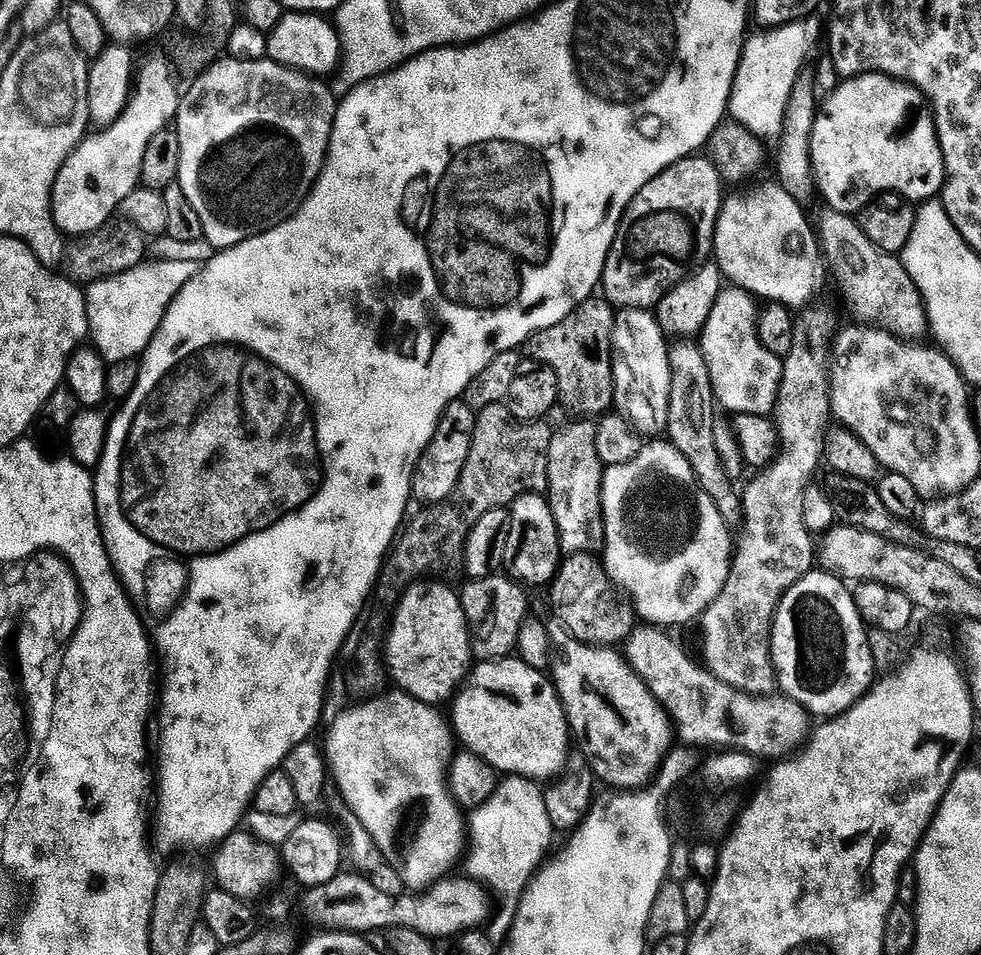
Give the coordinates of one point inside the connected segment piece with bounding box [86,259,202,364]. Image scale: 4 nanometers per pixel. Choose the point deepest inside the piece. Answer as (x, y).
(125, 310)

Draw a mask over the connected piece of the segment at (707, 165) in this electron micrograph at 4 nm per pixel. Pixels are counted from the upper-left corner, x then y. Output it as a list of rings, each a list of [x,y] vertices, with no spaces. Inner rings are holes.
[[[693,154],[672,164],[662,174],[658,174],[642,190],[638,190],[635,198],[628,203],[628,208],[624,214],[632,212],[648,212],[650,208],[680,208],[680,210],[690,210],[690,214],[696,214],[696,220],[702,218],[702,232],[700,240],[704,244],[713,244],[716,242],[716,220],[720,216],[720,206],[722,195],[720,196],[720,184],[722,177],[716,164],[704,154]]]

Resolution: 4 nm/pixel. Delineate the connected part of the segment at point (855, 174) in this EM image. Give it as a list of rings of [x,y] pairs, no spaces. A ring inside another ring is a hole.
[[[866,72],[863,76],[853,76],[840,82],[832,94],[822,101],[822,110],[817,111],[816,121],[810,138],[810,154],[812,155],[812,173],[815,176],[815,187],[819,195],[824,195],[823,203],[833,208],[836,212],[847,213],[851,204],[859,205],[860,196],[852,192],[856,187],[865,188],[871,194],[883,194],[897,192],[905,200],[913,202],[927,202],[941,195],[944,186],[944,155],[940,149],[940,143],[936,137],[936,117],[933,116],[931,107],[924,99],[924,93],[919,88],[912,87],[902,80],[894,80],[890,76],[884,76],[881,72]]]

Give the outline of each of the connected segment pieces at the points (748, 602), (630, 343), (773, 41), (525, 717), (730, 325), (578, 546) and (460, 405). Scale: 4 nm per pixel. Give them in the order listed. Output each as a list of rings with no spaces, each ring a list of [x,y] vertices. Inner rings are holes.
[[[736,536],[734,551],[732,553],[732,569],[726,578],[726,586],[722,586],[722,592],[714,598],[714,602],[704,611],[704,615],[698,621],[698,627],[704,631],[704,658],[703,663],[707,671],[717,676],[737,693],[744,693],[752,697],[771,697],[778,688],[776,668],[768,668],[768,661],[772,659],[772,622],[776,619],[776,609],[780,606],[780,600],[784,597],[786,588],[790,582],[782,574],[794,574],[793,576],[805,576],[813,571],[818,560],[818,552],[814,547],[814,540],[776,540],[776,536],[768,536],[768,540],[748,540],[748,536],[742,536],[744,540]]]
[[[624,306],[617,311],[612,331],[612,373],[616,387],[614,404],[644,434],[663,433],[668,426],[672,371],[668,357],[670,340],[666,337],[659,319],[649,309]]]
[[[801,20],[789,21],[760,32],[745,41],[728,108],[735,123],[770,144],[779,141],[782,134],[790,96],[807,65],[805,62],[818,30],[812,20]]]
[[[501,658],[498,660],[484,660],[477,663],[475,667],[469,671],[466,677],[466,684],[469,685],[461,687],[456,692],[454,699],[451,701],[452,718],[450,716],[450,724],[454,729],[454,736],[457,741],[464,743],[463,747],[467,751],[476,756],[480,756],[492,768],[500,774],[515,774],[525,778],[531,778],[537,782],[548,782],[553,778],[559,777],[565,771],[569,760],[570,746],[568,746],[568,736],[570,740],[570,729],[568,727],[568,719],[564,713],[564,707],[560,701],[560,695],[556,692],[556,685],[552,683],[551,679],[543,671],[532,669],[523,660],[519,658]]]
[[[728,286],[721,291],[710,310],[710,318],[698,336],[706,366],[710,370],[716,403],[729,414],[771,417],[783,377],[782,360],[759,340],[758,306],[751,292]]]
[[[580,418],[557,431],[550,442],[547,502],[553,512],[560,550],[565,557],[583,552],[600,554],[604,550],[604,511],[602,482],[606,465],[600,460],[597,425],[591,419]]]
[[[458,399],[442,414],[438,426],[434,430],[434,438],[426,446],[422,458],[416,463],[412,479],[413,499],[423,505],[437,504],[448,500],[450,494],[458,486],[462,478],[462,466],[466,466],[466,458],[470,458],[470,442],[474,442],[474,426],[477,411]]]

